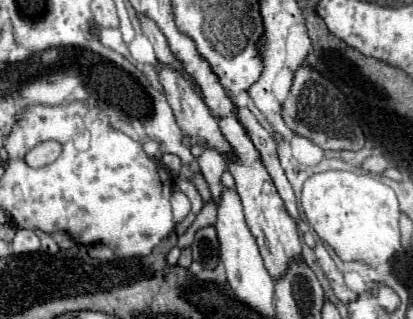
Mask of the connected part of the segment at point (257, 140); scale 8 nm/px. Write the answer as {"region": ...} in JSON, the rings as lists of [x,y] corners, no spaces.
{"region":[[[236,108],[236,112],[240,114],[240,122],[244,122],[244,128],[248,130],[248,136],[250,136],[250,140],[254,142],[256,150],[262,154],[262,162],[264,162],[268,174],[272,176],[272,180],[274,180],[274,184],[276,184],[276,188],[278,188],[278,194],[282,196],[282,200],[284,200],[284,204],[286,204],[288,214],[290,214],[294,220],[300,220],[298,206],[296,206],[296,196],[294,196],[294,192],[292,192],[292,186],[290,186],[290,182],[288,182],[288,178],[286,178],[286,174],[284,174],[282,166],[280,166],[278,154],[276,154],[278,146],[276,146],[274,136],[258,124],[258,120],[254,118],[254,114],[252,114],[250,110],[246,110],[246,108],[240,108],[240,110],[238,110],[238,108]]]}

